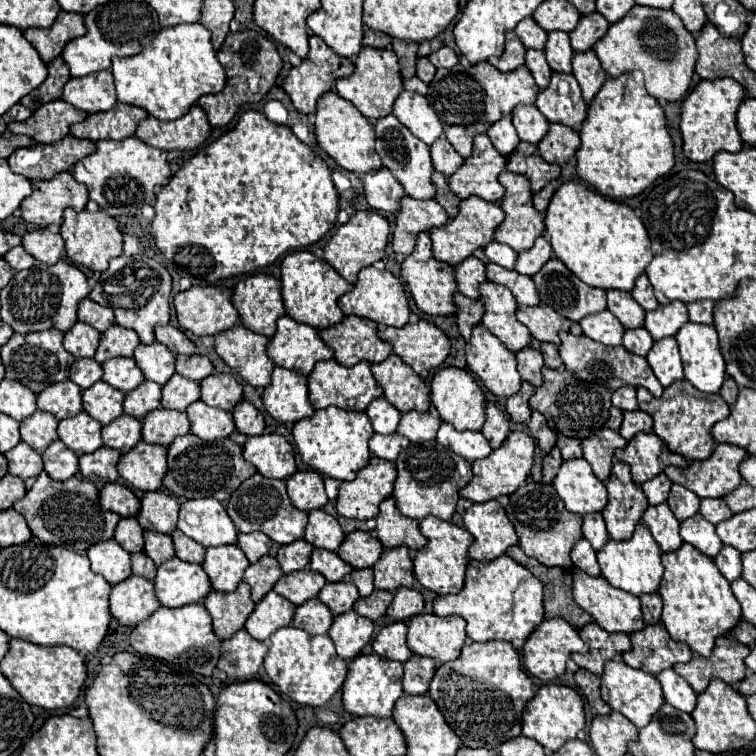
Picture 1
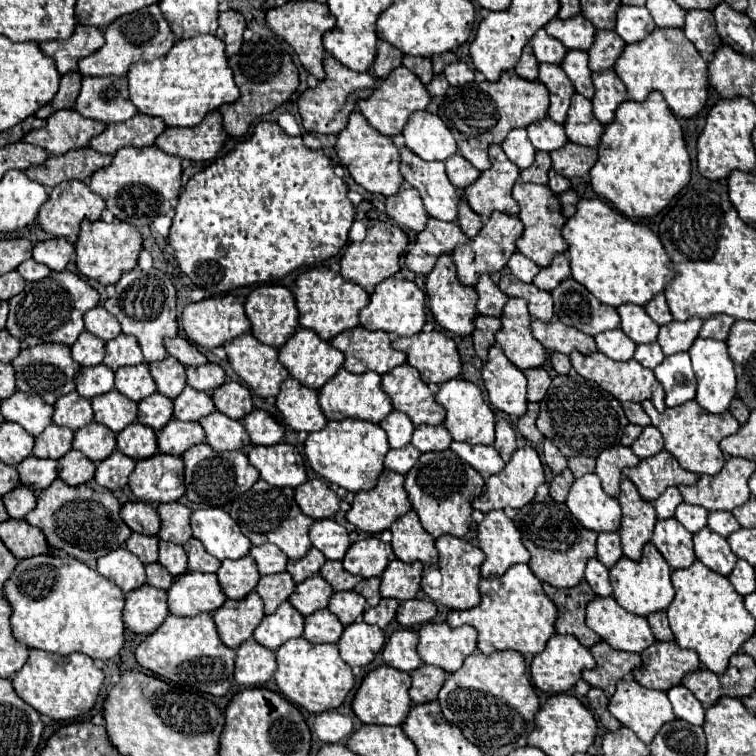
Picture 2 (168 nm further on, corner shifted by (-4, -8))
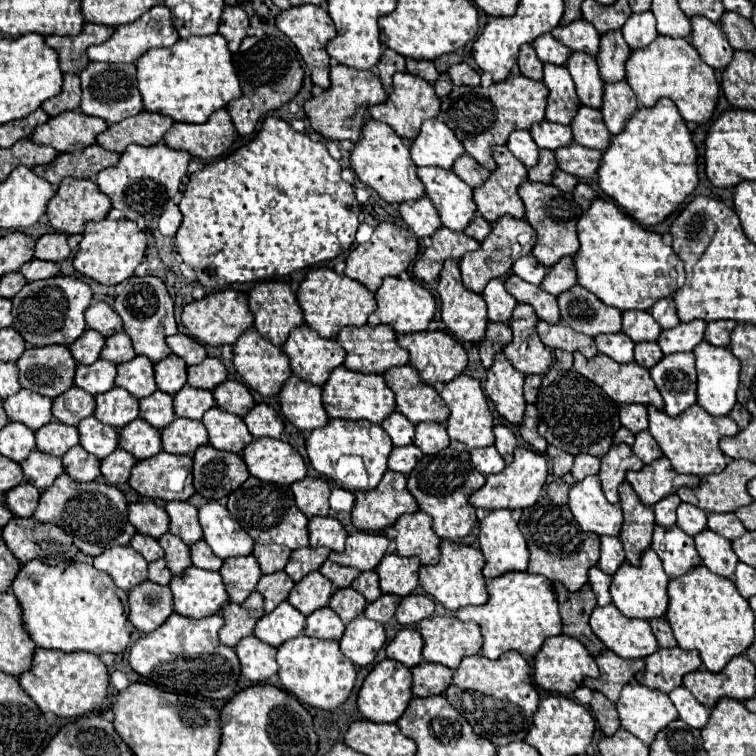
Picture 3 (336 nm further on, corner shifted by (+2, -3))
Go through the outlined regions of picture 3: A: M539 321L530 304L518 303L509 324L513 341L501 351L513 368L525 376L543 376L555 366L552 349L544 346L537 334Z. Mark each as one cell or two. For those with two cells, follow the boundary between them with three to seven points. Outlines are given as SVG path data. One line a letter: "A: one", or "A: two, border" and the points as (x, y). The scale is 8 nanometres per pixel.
A: one

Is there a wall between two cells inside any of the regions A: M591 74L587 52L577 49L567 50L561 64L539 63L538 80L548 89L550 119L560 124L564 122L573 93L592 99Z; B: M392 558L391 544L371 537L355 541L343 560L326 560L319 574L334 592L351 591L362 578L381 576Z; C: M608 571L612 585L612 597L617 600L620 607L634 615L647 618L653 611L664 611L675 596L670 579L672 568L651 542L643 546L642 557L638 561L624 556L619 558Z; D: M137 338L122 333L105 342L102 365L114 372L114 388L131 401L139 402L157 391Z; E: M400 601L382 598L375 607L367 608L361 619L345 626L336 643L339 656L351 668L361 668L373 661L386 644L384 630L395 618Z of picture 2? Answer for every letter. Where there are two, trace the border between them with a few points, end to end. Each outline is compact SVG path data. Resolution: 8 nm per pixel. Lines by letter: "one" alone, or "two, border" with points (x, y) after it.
A: two, border (560, 64), (568, 78), (576, 92)
B: two, border (342, 560), (342, 566), (348, 572), (362, 577)
C: one
D: two, border (143, 362), (121, 366), (114, 372)
E: two, border (361, 620), (368, 624), (379, 626), (383, 630)

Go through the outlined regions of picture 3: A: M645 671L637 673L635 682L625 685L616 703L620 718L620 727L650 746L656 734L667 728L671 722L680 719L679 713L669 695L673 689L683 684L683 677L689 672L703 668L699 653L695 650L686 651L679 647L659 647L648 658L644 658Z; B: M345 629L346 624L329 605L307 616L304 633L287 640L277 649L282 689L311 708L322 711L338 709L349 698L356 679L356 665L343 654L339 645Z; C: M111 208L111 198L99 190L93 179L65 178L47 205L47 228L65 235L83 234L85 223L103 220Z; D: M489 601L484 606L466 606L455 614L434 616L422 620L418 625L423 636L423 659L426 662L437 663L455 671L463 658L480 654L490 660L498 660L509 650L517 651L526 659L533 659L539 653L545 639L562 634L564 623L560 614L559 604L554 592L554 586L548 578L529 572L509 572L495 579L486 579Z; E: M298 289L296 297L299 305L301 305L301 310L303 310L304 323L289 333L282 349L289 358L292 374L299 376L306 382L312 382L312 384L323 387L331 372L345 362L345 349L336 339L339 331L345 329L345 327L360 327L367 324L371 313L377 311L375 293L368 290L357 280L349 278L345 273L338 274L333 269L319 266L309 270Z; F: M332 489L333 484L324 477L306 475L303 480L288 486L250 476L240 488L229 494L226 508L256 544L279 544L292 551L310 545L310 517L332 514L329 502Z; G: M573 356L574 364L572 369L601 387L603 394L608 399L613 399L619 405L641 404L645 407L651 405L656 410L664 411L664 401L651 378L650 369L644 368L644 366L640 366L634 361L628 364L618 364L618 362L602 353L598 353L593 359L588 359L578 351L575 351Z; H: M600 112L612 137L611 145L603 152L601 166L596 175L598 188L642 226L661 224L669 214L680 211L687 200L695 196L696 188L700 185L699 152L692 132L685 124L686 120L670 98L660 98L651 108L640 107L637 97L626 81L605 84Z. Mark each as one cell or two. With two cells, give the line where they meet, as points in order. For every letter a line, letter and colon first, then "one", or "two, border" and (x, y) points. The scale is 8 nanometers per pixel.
A: two, border (635, 682), (651, 689), (667, 695)
B: two, border (304, 634), (315, 638), (338, 641)
C: one
D: two, border (455, 613), (460, 619), (474, 621), (480, 627), (483, 640), (480, 653)
E: two, border (303, 323), (309, 325), (322, 337), (335, 339)
F: two, border (289, 486), (295, 504), (309, 517)
G: one
H: two, border (640, 107), (629, 117), (624, 128), (612, 136)

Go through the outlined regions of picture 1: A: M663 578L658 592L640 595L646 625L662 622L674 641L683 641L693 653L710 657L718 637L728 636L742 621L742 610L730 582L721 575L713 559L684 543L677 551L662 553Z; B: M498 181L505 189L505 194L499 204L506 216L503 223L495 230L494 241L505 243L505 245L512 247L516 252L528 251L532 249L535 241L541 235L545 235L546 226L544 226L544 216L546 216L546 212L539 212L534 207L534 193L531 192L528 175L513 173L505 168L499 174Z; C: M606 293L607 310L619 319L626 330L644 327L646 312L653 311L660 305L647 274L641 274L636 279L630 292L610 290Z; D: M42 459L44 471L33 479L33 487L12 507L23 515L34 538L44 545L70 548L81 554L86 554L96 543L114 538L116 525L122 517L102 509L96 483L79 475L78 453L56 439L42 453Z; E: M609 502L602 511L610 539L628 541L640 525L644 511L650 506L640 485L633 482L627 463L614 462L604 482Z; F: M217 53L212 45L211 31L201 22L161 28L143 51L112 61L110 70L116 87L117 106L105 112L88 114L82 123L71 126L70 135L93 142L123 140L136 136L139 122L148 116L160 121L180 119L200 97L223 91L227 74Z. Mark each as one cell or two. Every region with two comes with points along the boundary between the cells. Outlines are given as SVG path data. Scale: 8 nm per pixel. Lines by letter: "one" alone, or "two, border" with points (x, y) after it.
A: two, border (658, 592), (661, 597), (661, 621)
B: one
C: two, border (630, 292), (632, 297), (646, 311)
D: two, border (44, 471), (55, 480), (65, 480), (73, 475), (78, 475)
E: one
F: two, border (118, 102), (127, 102), (140, 106), (148, 115)

